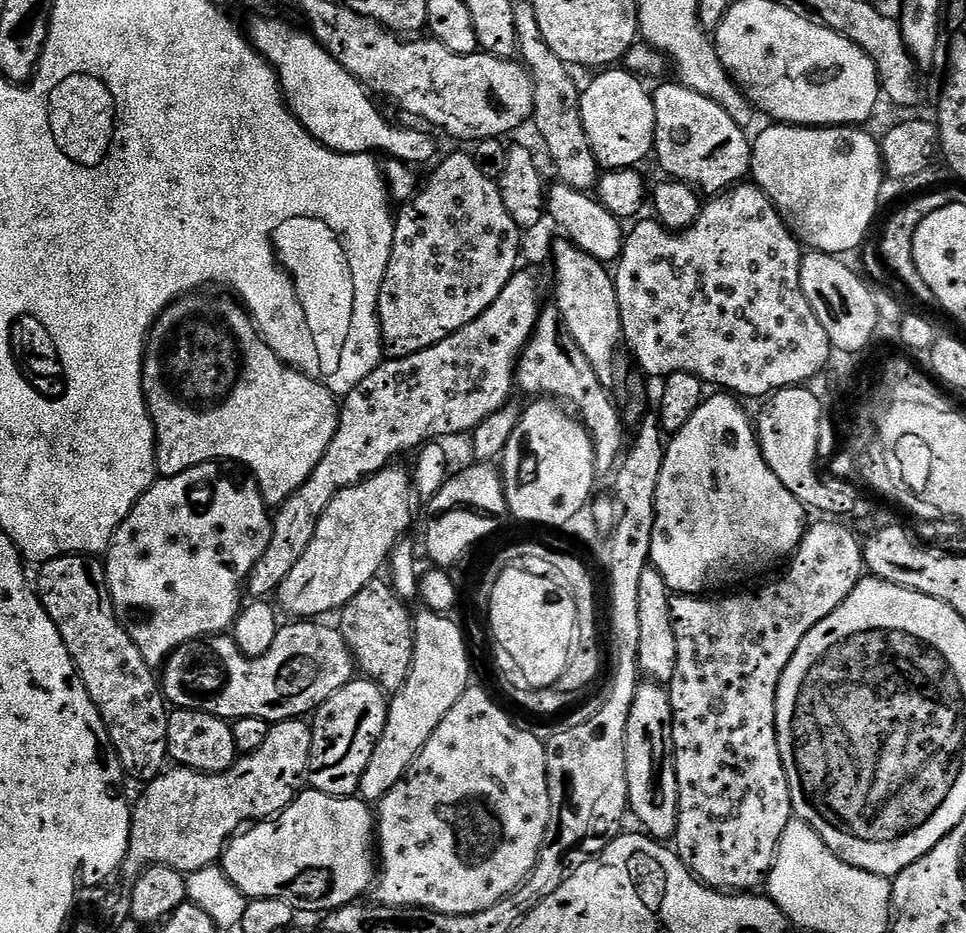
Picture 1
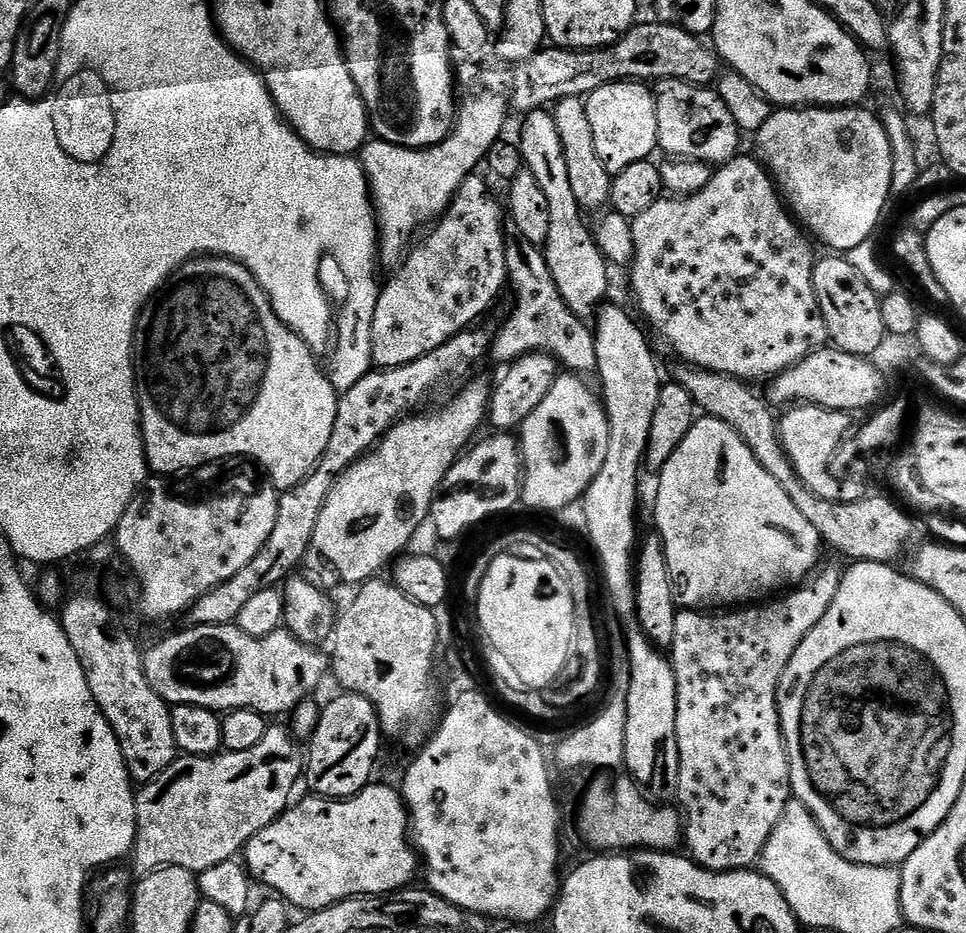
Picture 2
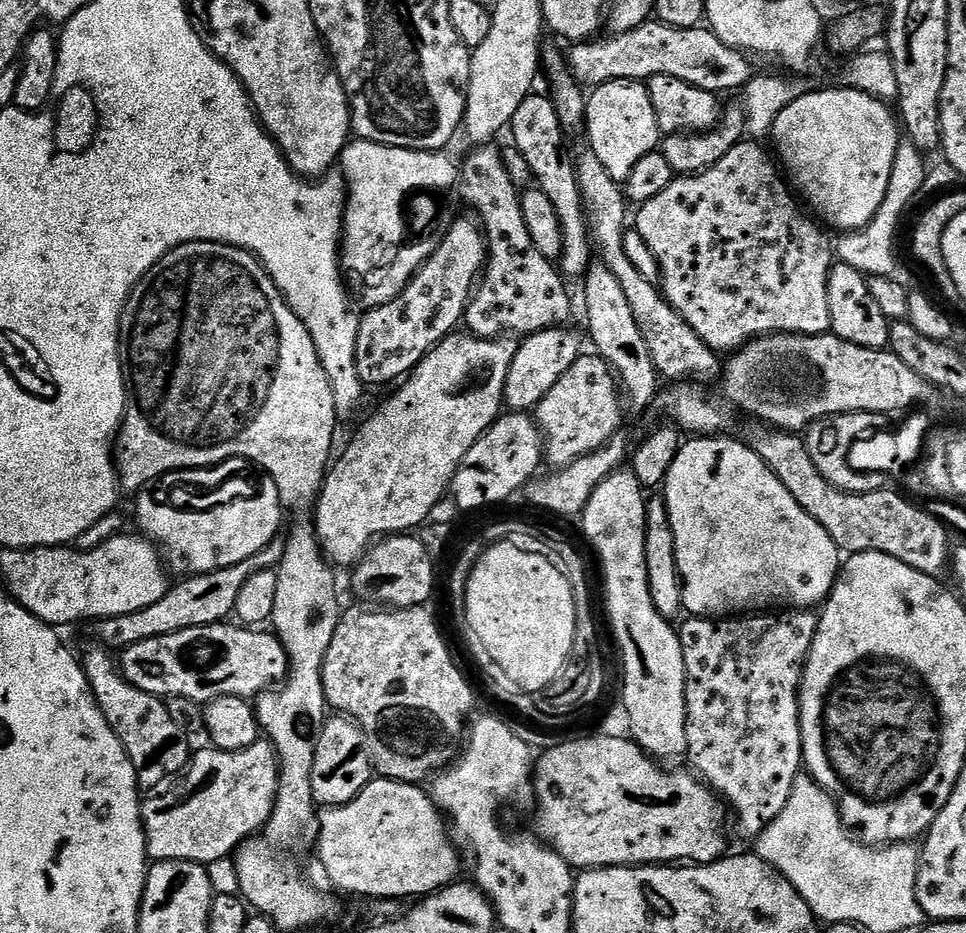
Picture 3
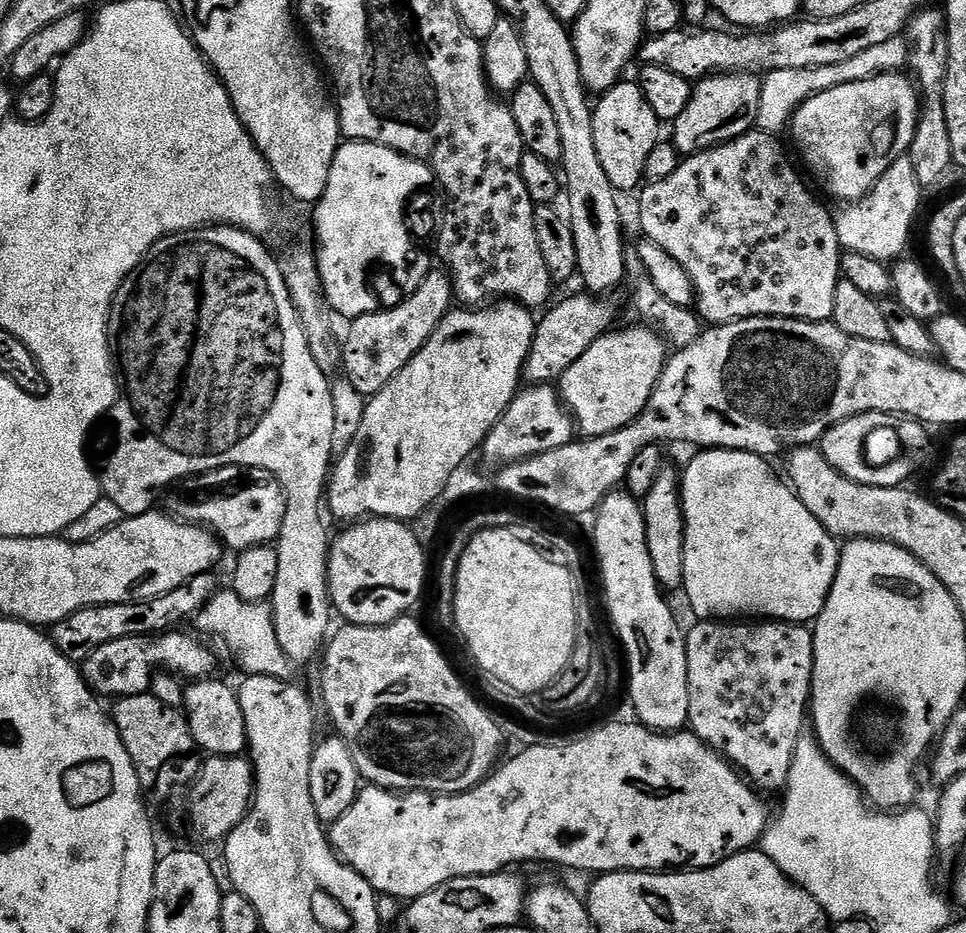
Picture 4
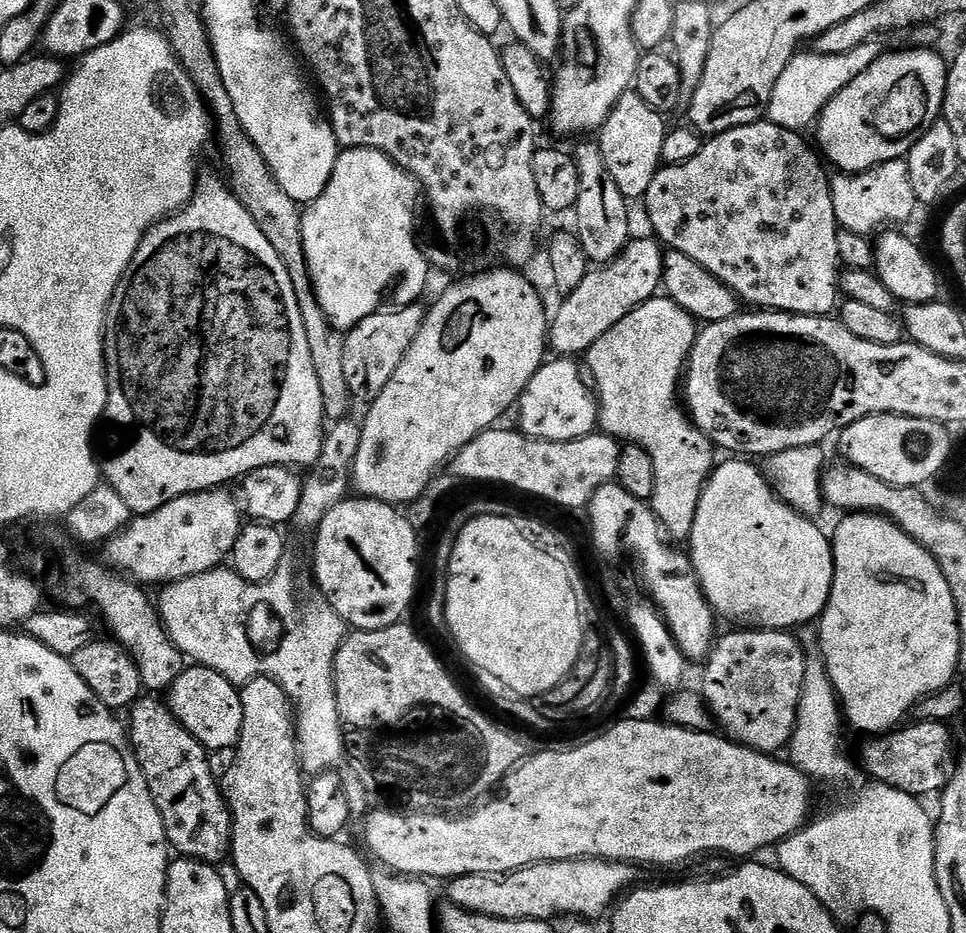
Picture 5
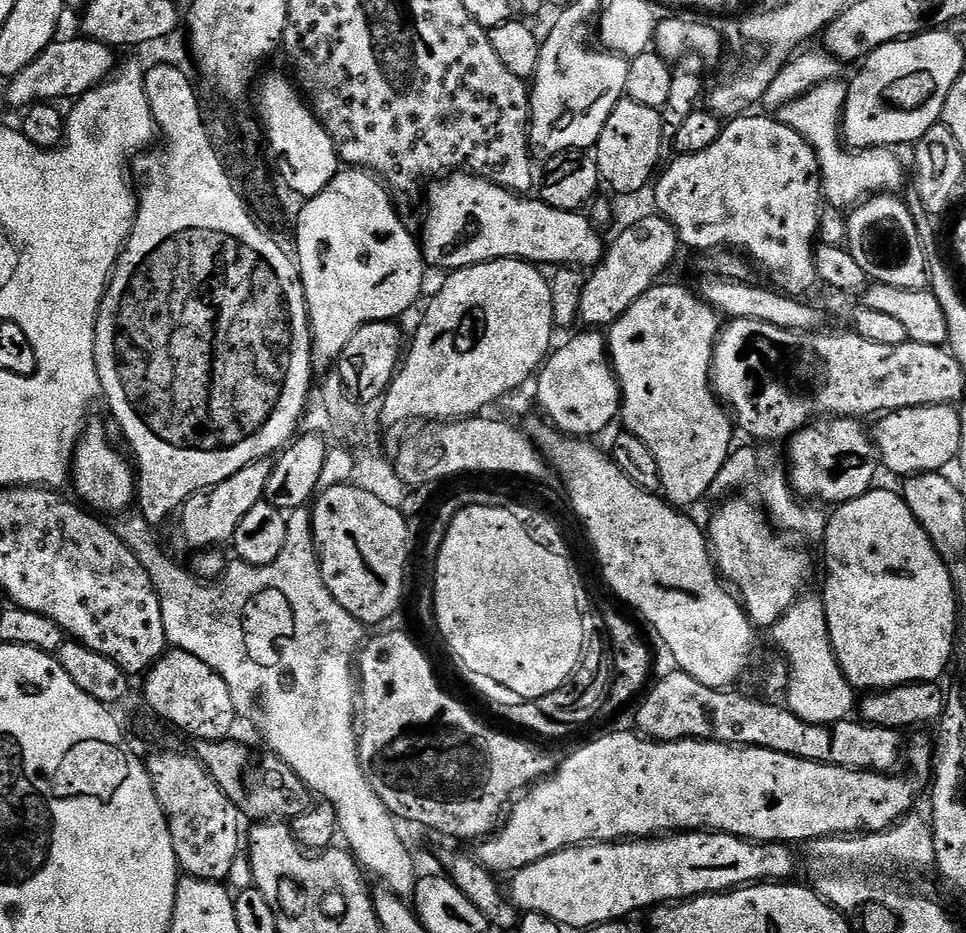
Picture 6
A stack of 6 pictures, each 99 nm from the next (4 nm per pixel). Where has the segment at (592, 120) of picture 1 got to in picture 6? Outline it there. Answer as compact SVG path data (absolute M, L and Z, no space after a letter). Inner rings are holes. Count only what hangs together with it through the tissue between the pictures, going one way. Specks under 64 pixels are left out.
M627 98L620 100L618 106L614 106L610 118L606 118L606 126L602 126L602 134L594 149L600 179L607 187L609 184L613 188L613 193L634 194L653 183L662 164L661 150L661 109L641 106Z

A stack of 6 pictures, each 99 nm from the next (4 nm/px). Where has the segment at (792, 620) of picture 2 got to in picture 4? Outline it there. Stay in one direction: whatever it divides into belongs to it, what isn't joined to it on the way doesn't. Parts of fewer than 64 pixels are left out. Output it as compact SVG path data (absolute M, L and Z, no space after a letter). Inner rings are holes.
M783 620L696 622L686 632L686 666L690 694L687 727L701 742L735 765L761 793L779 793L787 785L788 771L810 716L814 670L812 628L786 624Z

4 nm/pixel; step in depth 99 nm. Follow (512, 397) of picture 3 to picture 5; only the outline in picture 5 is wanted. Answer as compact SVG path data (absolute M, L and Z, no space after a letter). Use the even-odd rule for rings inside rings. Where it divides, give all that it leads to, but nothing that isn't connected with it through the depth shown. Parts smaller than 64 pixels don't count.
M651 235L638 238L637 240L629 239L628 245L618 253L609 264L601 264L593 267L586 274L586 278L582 278L582 282L578 286L578 290L571 292L569 296L563 297L559 302L560 309L554 312L550 320L550 348L557 357L560 358L576 358L587 353L590 346L594 346L594 342L598 342L598 338L602 338L602 334L606 334L606 330L610 330L614 326L618 326L618 322L622 322L622 318L626 318L626 314L630 314L638 306L642 306L647 300L651 300L653 296L661 291L664 283L664 260L665 249L659 240Z

